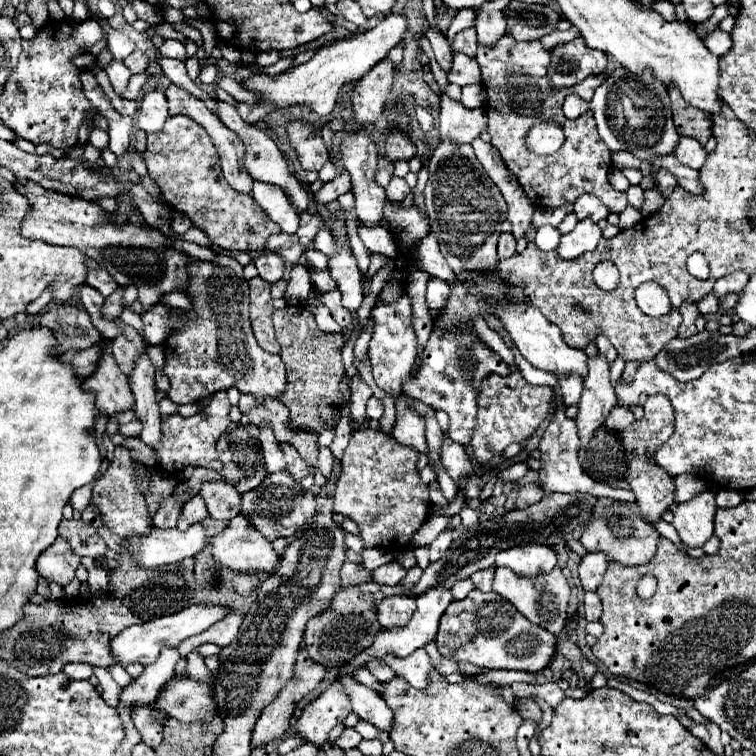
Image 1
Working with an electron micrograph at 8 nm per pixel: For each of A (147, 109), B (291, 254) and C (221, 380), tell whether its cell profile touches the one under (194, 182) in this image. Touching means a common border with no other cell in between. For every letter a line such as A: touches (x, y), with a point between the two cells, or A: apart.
A: touches (161, 128)
B: touches (270, 236)
C: touches (225, 251)

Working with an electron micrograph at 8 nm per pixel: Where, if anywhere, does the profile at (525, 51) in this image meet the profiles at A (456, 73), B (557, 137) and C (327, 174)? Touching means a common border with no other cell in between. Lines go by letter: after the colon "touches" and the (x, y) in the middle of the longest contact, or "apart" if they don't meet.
A: touches (479, 69)
B: touches (560, 145)
C: apart

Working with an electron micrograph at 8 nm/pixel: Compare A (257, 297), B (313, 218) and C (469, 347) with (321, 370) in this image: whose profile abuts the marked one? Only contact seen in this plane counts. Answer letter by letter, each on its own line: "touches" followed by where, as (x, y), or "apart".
A: touches (274, 332)
B: apart
C: apart

